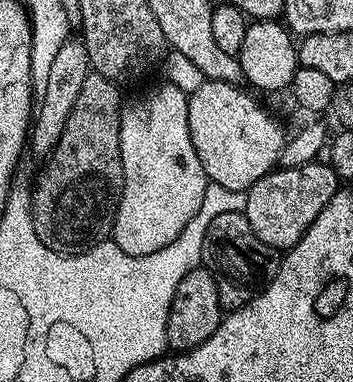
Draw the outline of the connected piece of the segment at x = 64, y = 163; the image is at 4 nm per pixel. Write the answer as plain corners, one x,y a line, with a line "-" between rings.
89,72
86,83
82,83
82,95
78,95
78,103
74,103
74,111
70,111
70,119
66,119
66,127
62,131
62,135
58,139
56,148
52,150
48,161
44,165
44,170
39,170
38,180
34,185
32,194
32,218
34,219
34,231
38,231
38,239
42,239
42,243
48,241
50,235
50,219
52,219
52,203
53,198
60,193
60,189
64,185
70,185
76,179
86,177
88,173
92,173
92,177
110,177
110,181
118,181
124,179
122,171
122,155
120,154
120,111
122,108
122,100
120,101
120,93
117,82
110,81
98,72

